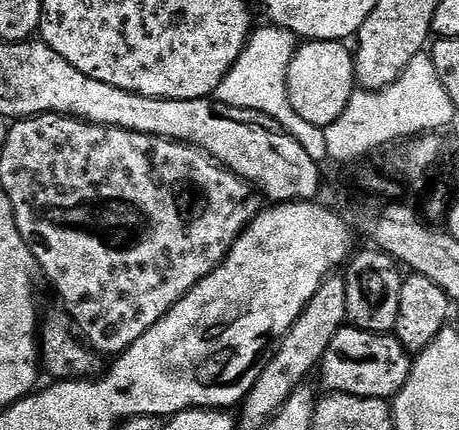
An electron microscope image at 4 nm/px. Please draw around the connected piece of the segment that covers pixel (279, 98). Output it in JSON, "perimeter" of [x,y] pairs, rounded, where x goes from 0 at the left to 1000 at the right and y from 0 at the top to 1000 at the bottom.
{"perimeter":[[[573,56],[573,67],[556,65],[536,98],[532,119],[514,137],[510,153],[488,174],[471,219],[473,233],[486,235],[503,253],[545,253],[551,263],[586,277],[614,307],[636,314],[680,370],[702,379],[712,372],[715,333],[706,333],[706,307],[695,293],[671,286],[645,267],[632,244],[623,209],[623,167],[641,135],[645,88],[625,67],[608,67],[603,58]]]}

